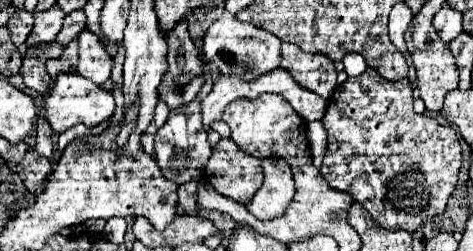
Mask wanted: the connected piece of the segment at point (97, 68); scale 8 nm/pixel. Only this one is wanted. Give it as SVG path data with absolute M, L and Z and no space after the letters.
M82 29L78 35L80 43L80 61L78 61L78 73L98 85L106 83L112 69L112 57L108 55L102 41L88 29Z

